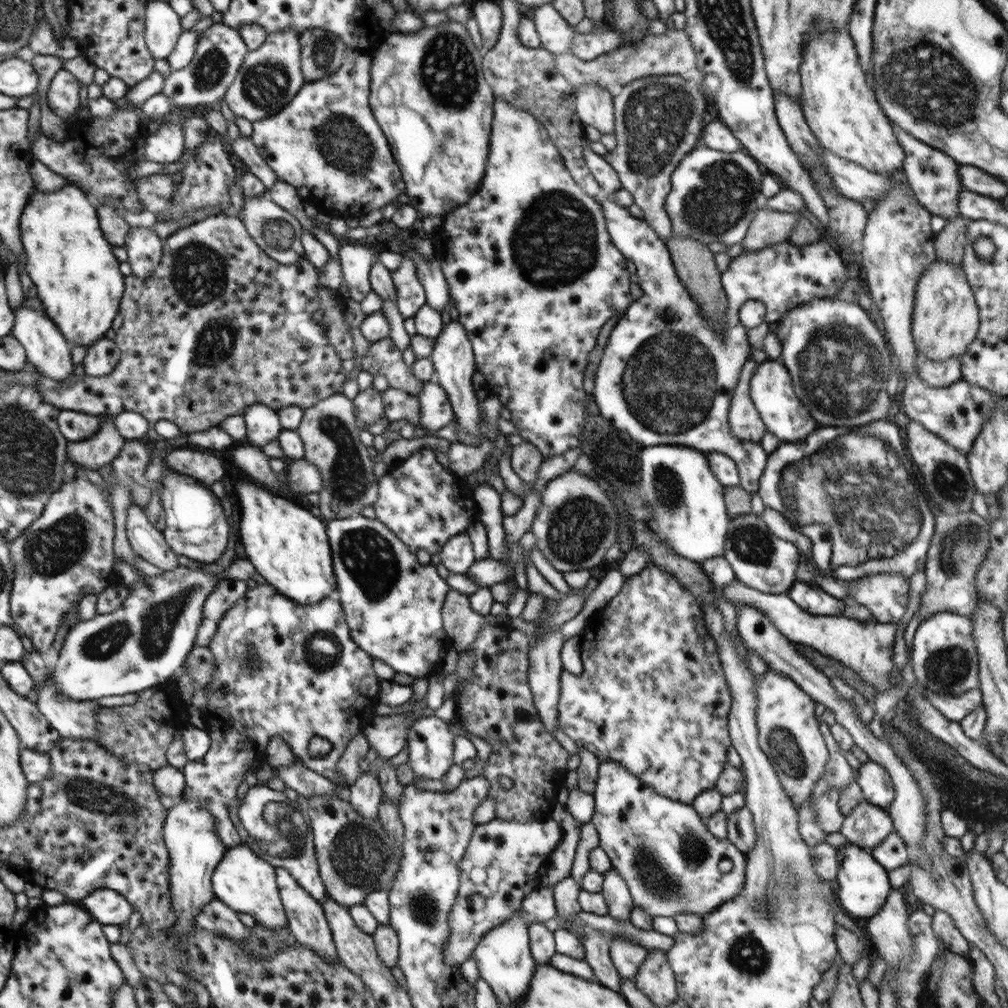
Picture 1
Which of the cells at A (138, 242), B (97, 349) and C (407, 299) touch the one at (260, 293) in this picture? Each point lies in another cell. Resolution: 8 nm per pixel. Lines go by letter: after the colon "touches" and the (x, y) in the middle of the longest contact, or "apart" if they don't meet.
A: touches (148, 276)
B: touches (114, 368)
C: apart

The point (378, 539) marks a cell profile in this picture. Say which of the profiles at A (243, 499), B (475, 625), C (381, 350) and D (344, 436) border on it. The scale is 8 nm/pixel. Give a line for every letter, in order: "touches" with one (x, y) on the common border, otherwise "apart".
A: touches (332, 559)
B: touches (443, 624)
C: apart
D: touches (344, 517)

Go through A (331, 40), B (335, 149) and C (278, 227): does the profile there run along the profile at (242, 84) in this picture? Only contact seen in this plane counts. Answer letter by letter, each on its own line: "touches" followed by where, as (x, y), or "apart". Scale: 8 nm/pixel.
A: touches (300, 60)
B: touches (283, 107)
C: apart

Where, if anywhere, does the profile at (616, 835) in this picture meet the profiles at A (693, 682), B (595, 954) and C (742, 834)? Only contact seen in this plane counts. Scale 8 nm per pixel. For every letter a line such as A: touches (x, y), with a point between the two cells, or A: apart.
A: touches (644, 783)
B: apart
C: touches (735, 846)

